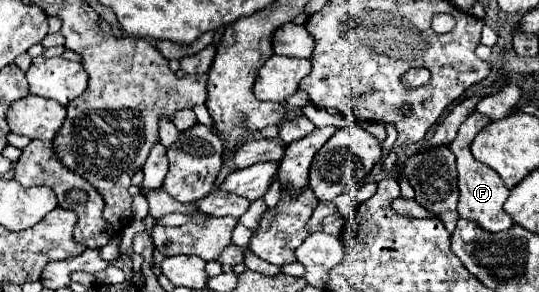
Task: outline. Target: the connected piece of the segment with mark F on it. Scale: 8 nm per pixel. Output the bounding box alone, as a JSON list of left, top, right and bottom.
[451,111,513,233]

